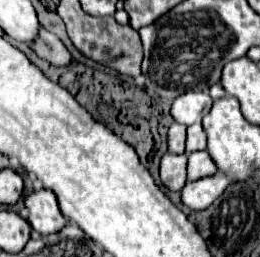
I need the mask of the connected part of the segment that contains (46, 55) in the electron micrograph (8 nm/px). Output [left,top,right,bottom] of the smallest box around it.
[29,29,69,67]

